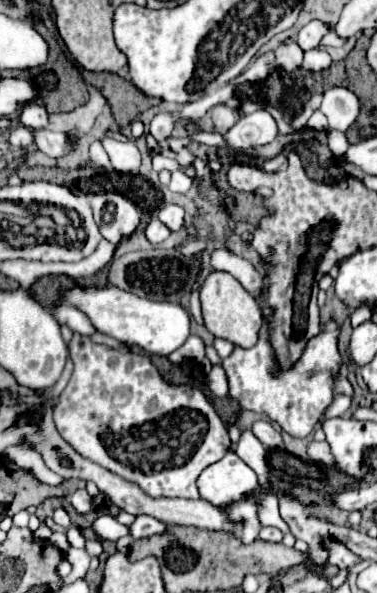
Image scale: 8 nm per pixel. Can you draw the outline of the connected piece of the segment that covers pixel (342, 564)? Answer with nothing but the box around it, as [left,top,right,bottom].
[329,541,361,569]

